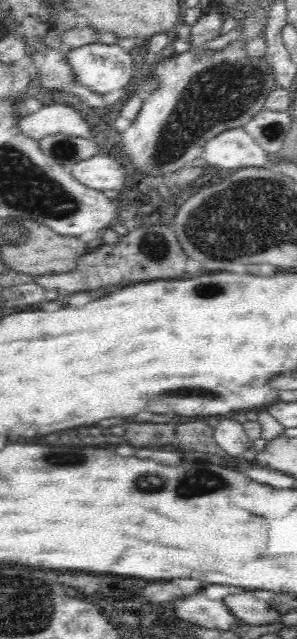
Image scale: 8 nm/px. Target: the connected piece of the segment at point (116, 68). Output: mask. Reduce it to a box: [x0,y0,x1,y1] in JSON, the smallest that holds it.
[66,43,136,94]

